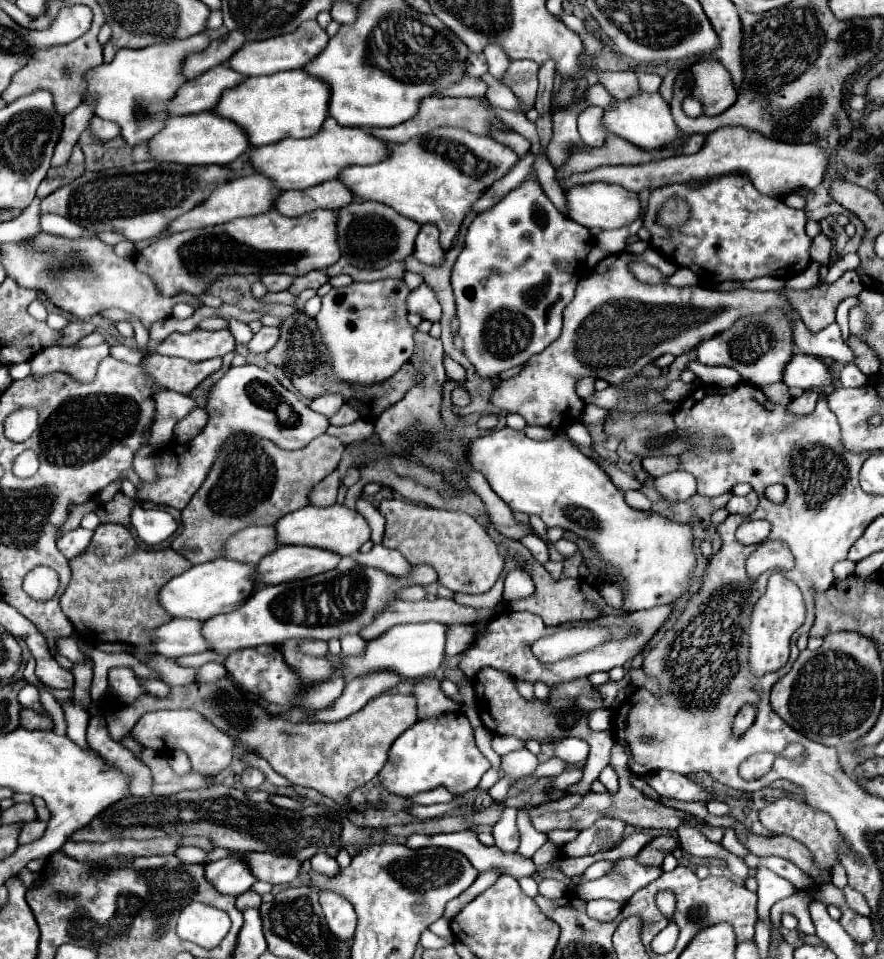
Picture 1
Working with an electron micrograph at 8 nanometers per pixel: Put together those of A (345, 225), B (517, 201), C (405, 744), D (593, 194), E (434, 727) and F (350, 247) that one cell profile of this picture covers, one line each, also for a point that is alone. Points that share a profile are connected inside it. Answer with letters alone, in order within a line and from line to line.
A F
B
C E
D

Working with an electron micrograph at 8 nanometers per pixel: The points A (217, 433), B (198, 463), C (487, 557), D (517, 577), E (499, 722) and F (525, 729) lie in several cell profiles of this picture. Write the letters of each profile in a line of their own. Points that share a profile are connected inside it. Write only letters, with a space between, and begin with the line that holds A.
A B
C
D
E F

